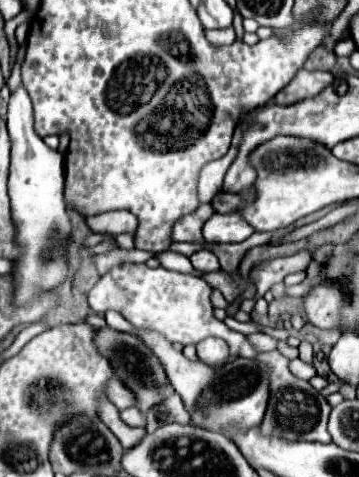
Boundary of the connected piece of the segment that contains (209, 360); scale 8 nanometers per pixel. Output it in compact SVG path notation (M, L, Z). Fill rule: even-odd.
M205 338L197 344L197 356L205 364L223 364L229 356L229 348L221 338Z

